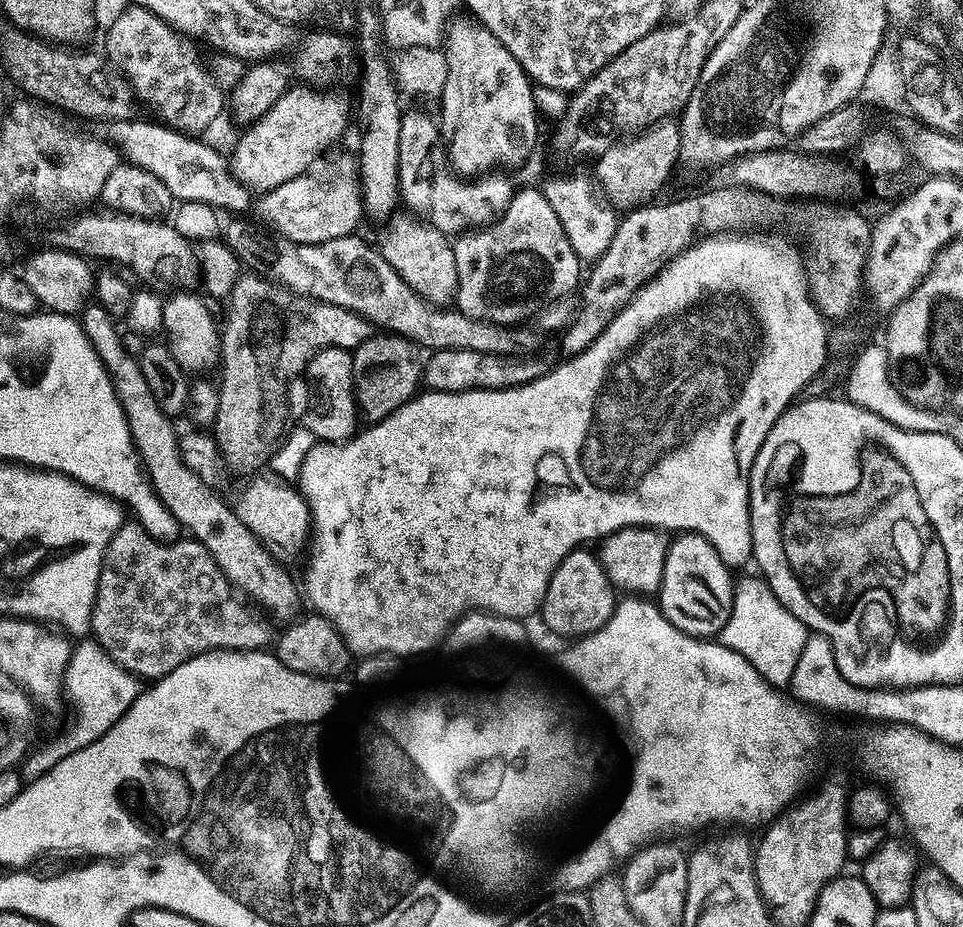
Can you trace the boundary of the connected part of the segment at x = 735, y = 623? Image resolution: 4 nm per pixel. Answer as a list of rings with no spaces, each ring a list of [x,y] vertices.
[[[744,576],[741,580],[739,577],[735,581],[730,618],[718,634],[719,643],[742,654],[755,668],[791,669],[798,666],[798,654],[802,654],[802,646],[806,646],[809,629],[794,613],[786,610],[786,606],[782,606],[767,580],[756,576]]]

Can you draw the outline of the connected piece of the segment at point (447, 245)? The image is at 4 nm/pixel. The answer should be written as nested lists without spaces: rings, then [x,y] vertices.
[[[403,214],[395,215],[394,222],[381,252],[408,286],[433,307],[447,307],[459,295],[459,268],[453,243],[449,237],[431,224]]]

